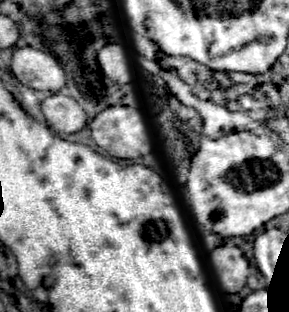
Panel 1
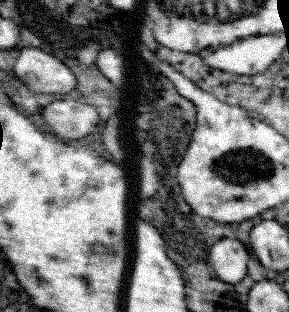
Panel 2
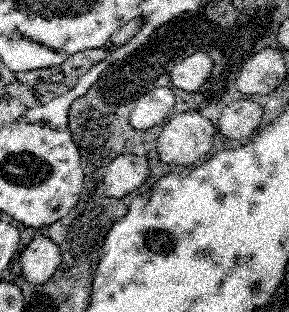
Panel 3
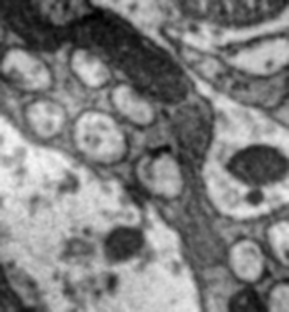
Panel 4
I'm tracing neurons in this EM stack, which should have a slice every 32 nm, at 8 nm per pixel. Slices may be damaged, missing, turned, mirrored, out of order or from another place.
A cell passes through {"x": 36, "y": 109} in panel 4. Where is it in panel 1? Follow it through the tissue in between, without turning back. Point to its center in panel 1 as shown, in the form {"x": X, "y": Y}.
{"x": 65, "y": 115}

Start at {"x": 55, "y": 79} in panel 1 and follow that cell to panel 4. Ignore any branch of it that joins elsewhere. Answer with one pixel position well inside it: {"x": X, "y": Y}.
{"x": 25, "y": 71}

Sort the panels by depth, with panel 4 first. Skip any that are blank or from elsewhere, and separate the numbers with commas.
4, 2, 3, 1

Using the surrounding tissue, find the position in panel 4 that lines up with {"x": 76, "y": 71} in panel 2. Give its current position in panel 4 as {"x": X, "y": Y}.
{"x": 54, "y": 71}

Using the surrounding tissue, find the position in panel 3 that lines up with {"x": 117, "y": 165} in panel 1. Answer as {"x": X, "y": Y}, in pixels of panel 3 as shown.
{"x": 190, "y": 172}

